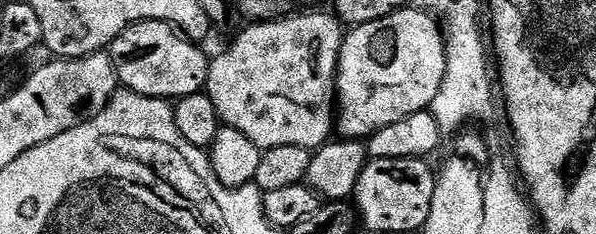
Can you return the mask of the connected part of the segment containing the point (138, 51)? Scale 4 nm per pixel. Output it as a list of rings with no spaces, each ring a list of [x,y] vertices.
[[[142,20],[139,24],[128,25],[110,43],[108,55],[123,89],[177,102],[205,89],[211,57],[198,48],[201,47],[195,41],[187,40],[171,25],[159,20]]]

